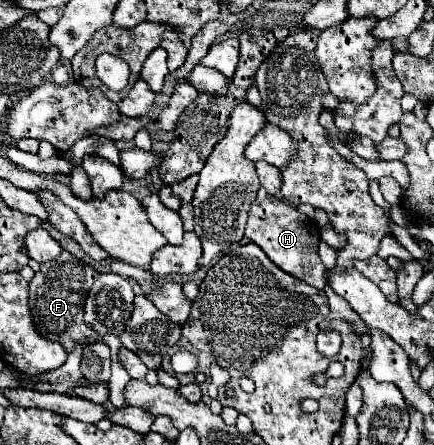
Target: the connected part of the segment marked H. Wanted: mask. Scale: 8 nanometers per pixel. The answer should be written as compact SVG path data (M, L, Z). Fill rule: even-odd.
M262 187L258 189L258 195L250 207L246 233L244 237L252 243L256 243L274 265L284 269L286 273L298 277L300 281L314 285L316 289L324 291L324 263L318 257L318 243L320 243L320 227L314 219L298 213L298 209L290 203L286 203L280 197L268 195Z

